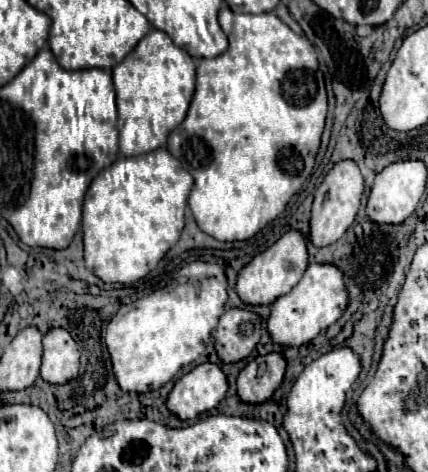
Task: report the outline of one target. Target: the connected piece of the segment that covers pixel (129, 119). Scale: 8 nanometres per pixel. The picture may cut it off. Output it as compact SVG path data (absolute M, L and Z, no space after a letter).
M150 30L132 54L112 70L112 80L116 88L120 152L124 156L136 156L166 146L168 134L186 118L194 96L196 66L190 54L178 48L166 32Z

